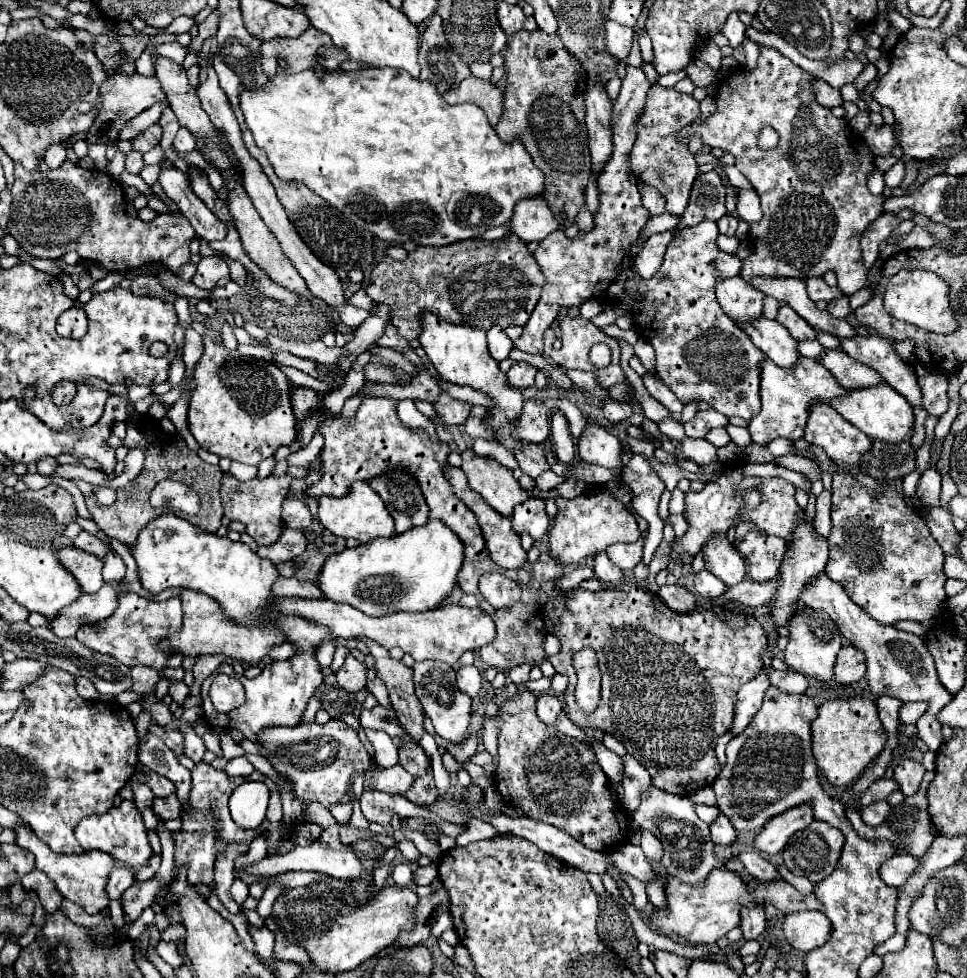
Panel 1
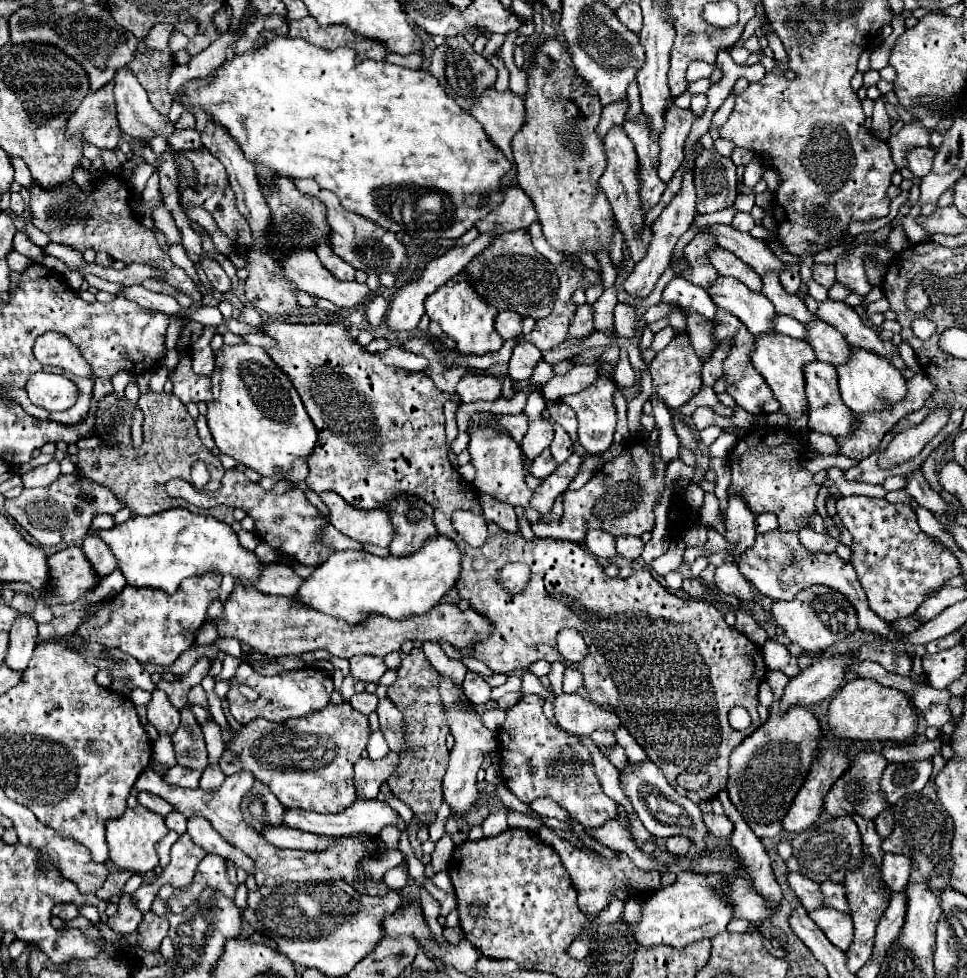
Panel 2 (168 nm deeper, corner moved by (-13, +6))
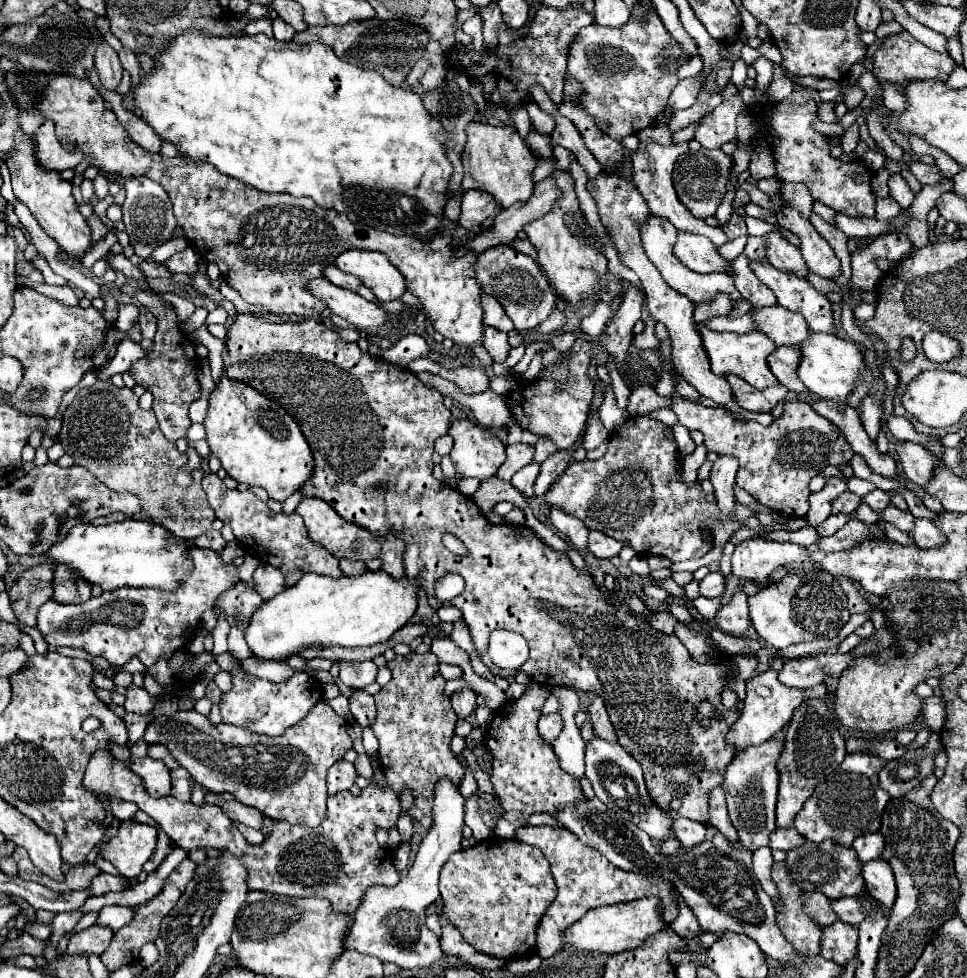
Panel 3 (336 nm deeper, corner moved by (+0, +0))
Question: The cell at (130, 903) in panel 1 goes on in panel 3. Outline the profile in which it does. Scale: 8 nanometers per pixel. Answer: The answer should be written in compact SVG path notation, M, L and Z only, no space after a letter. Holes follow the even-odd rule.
M91 925L83 929L81 933L73 935L67 945L67 955L75 953L89 953L89 955L101 955L113 939L113 929L107 925Z

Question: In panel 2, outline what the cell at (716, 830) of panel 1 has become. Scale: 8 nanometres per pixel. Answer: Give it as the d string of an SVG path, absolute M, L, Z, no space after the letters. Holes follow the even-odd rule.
M704 813L706 829L710 829L710 835L714 837L730 837L734 825L726 815L716 815L716 813Z

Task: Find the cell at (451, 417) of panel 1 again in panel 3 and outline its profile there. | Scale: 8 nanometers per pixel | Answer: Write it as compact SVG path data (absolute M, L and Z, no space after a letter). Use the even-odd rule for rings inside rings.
M419 359L419 369L421 371L431 371L431 373L437 373L449 381L453 381L463 393L467 395L475 395L475 393L481 393L481 391L487 391L489 389L489 379L485 375L483 369L479 367L457 367L457 369L445 369L437 363L431 363L427 359Z

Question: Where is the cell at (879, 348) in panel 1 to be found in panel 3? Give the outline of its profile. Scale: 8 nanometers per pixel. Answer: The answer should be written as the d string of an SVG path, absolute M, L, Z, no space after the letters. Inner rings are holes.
M753 263L755 275L775 293L777 303L793 313L801 313L813 331L835 333L831 303L825 295L815 291L807 281L795 275L785 275L769 263Z

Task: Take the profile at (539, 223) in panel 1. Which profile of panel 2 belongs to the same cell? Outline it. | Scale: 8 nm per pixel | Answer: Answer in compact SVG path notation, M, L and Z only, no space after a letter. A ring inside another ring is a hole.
M504 187L504 199L494 213L488 213L482 221L478 221L474 227L480 233L494 231L496 235L504 231L516 231L516 229L528 229L530 223L534 223L536 211L528 195L520 187Z

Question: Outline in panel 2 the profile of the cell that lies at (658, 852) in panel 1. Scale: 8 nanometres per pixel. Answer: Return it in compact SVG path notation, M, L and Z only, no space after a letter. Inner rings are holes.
M670 837L666 841L666 851L674 855L686 855L690 851L690 841L686 841L686 837Z

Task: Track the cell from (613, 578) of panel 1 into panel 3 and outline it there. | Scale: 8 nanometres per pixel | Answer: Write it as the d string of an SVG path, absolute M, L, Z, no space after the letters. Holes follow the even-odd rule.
M551 507L549 519L557 527L557 531L563 537L567 537L569 543L577 551L587 551L587 545L589 545L589 529L579 519L575 519L573 515L565 515L561 509L553 509L553 507Z

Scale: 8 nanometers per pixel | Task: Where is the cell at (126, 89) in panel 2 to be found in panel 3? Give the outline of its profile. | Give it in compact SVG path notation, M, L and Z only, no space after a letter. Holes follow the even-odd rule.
M101 43L101 47L97 47L97 55L95 55L95 69L99 73L101 85L109 91L117 91L117 85L121 83L121 75L123 75L123 67L119 63L117 53L107 45Z

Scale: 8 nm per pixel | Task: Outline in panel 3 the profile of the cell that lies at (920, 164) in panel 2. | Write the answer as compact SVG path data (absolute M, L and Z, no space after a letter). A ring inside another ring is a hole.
M909 161L907 163L909 165L909 169L911 169L911 173L919 179L919 183L923 183L923 185L935 185L935 183L939 183L943 177L941 177L941 173L939 173L939 169L935 167L935 165L925 165L925 163L921 163L921 161Z

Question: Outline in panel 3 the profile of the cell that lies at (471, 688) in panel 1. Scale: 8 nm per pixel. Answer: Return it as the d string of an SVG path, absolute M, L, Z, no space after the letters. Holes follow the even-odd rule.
M461 689L457 693L453 693L451 697L451 705L453 705L453 711L461 717L461 719L467 719L469 715L473 715L473 711L477 709L477 695L471 691L471 689Z

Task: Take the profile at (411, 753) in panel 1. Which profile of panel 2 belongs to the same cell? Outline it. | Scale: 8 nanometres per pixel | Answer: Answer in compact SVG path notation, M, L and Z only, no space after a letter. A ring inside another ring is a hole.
M388 697L378 699L376 713L378 713L380 731L384 733L388 747L396 753L404 751L406 749L406 735L402 733L402 713L396 709L396 705Z

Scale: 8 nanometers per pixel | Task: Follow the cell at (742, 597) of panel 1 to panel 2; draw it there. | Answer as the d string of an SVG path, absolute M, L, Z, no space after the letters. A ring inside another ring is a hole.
M808 527L798 529L798 535L800 535L802 545L808 547L808 551L814 551L814 553L818 553L818 551L832 553L836 549L836 545L840 543L840 539L832 539L832 537L824 535L824 533L816 533L816 531L808 529Z

